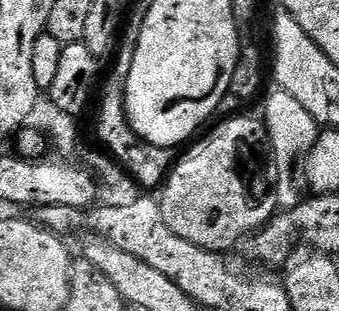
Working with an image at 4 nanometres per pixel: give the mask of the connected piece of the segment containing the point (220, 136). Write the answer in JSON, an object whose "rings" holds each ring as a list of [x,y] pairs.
{"rings":[[[230,117],[211,131],[207,141],[193,145],[185,150],[186,158],[170,170],[160,190],[164,223],[188,243],[226,251],[233,241],[261,229],[276,213],[276,193],[272,188],[275,170],[261,169],[261,165],[272,161],[266,130],[261,120]]]}

